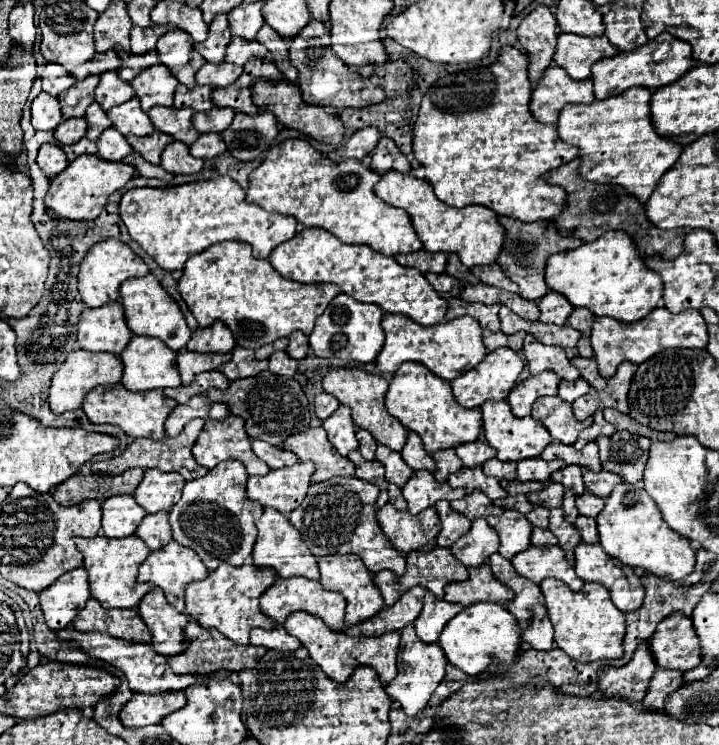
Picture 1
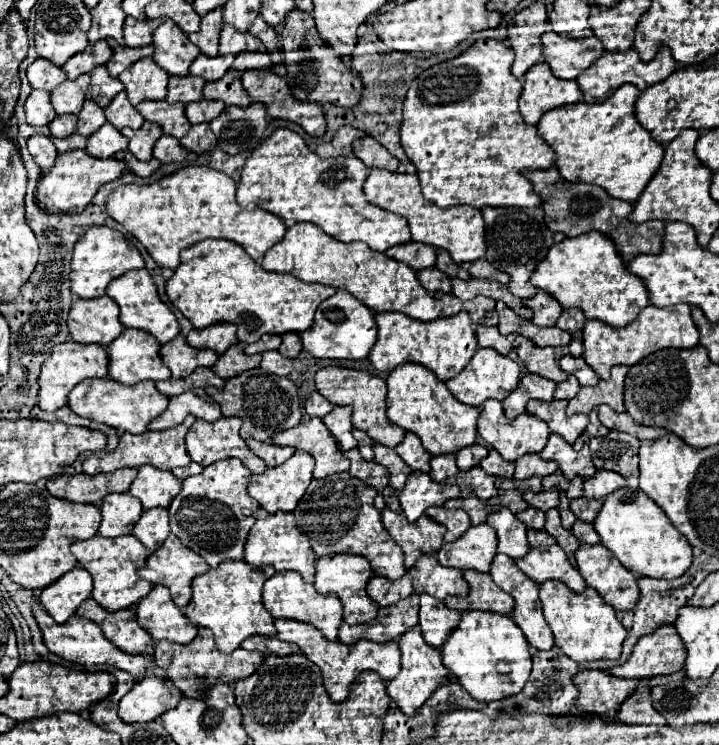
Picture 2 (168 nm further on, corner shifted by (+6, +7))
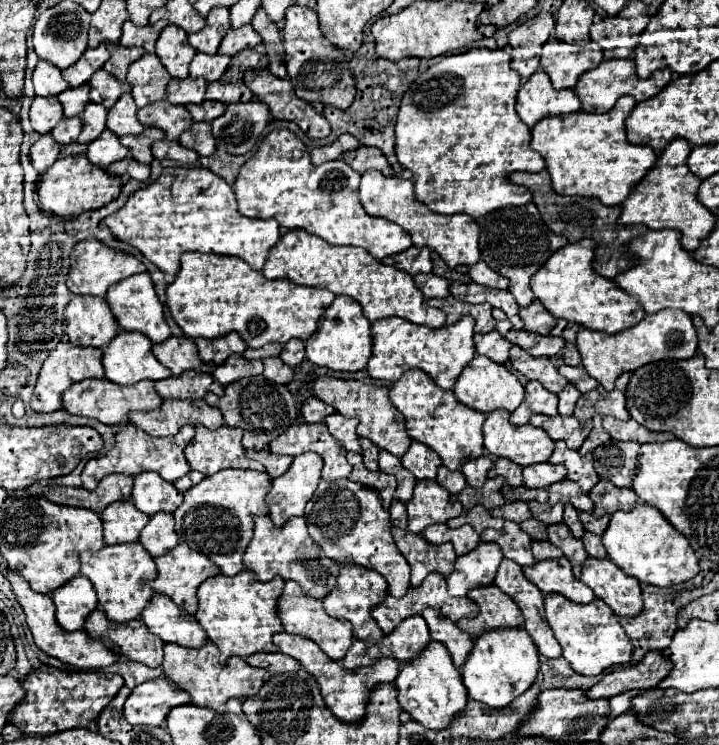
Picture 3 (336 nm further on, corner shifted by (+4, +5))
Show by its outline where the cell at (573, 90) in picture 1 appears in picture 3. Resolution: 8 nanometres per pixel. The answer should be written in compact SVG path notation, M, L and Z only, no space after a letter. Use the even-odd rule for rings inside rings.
M536 71L518 91L516 113L528 127L534 127L544 117L576 111L580 111L578 95L572 89L556 91L544 71Z

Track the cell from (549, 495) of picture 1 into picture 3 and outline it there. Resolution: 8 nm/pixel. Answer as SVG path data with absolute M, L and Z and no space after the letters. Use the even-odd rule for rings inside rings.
M530 503L530 511L532 511L532 517L534 519L540 519L542 523L546 525L554 525L554 523L562 523L562 511L564 511L564 505L562 503L556 503L554 507L550 505L540 505L540 503Z

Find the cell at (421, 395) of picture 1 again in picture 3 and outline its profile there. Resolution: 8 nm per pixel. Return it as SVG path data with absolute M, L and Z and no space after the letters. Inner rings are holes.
M406 371L402 379L392 385L390 401L406 417L406 429L410 437L434 449L440 455L442 465L450 471L458 471L462 463L482 455L482 425L486 415L462 405L452 391L440 389L424 371Z

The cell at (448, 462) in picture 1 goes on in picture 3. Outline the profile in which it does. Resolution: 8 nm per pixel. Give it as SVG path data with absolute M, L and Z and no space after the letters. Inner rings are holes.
M444 465L438 469L436 481L438 481L444 489L448 489L452 495L458 495L458 493L466 487L464 475L462 475L460 471L450 471L450 469L446 469Z

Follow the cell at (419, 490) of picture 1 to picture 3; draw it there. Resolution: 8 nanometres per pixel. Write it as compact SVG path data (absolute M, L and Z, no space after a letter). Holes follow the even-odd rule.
M418 481L408 509L408 531L422 533L426 527L446 523L462 513L462 505L450 501L450 493L436 481Z

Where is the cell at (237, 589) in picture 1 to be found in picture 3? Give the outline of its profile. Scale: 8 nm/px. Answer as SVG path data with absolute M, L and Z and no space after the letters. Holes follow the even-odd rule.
M240 571L234 577L216 575L206 579L198 587L198 623L206 629L208 639L218 647L222 663L232 655L248 657L254 653L276 653L278 647L272 643L274 633L282 633L282 621L278 619L278 599L282 595L284 579L274 577L268 583L260 583L254 573Z

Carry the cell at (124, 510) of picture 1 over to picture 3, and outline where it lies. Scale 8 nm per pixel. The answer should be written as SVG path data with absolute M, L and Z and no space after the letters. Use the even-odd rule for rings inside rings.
M118 501L106 507L102 513L104 523L104 543L106 545L120 545L138 541L140 531L148 523L148 515L138 511L130 501Z

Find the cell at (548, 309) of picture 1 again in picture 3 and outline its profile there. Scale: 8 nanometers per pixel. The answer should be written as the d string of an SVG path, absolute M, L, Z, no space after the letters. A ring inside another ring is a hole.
M538 299L532 301L530 307L526 309L520 309L520 317L524 321L524 329L526 331L534 331L538 335L550 335L554 323L556 323L556 317L552 317Z

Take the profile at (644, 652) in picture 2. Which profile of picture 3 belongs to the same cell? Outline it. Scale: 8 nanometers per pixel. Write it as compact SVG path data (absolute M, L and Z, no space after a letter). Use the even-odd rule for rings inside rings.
M650 651L642 663L616 669L602 677L594 687L586 691L590 699L610 699L630 689L654 689L672 669L672 663L658 651Z

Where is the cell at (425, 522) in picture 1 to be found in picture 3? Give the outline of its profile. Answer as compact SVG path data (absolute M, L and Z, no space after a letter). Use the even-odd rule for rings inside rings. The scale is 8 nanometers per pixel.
M392 529L394 541L398 551L406 557L406 561L412 567L412 585L418 587L428 573L440 573L440 575L450 575L454 571L454 547L452 543L444 545L430 545L424 541L420 535L414 535L404 529Z

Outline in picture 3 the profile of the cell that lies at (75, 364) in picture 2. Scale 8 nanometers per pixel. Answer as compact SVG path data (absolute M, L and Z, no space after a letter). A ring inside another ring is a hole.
M58 343L48 359L42 365L42 371L38 375L38 383L32 393L32 411L36 413L52 413L62 409L62 393L78 381L84 379L102 379L104 367L102 367L102 349L90 349L90 347L78 347L72 343Z

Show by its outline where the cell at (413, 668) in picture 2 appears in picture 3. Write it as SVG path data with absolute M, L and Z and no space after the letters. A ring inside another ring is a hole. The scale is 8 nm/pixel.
M432 641L420 655L418 659L412 659L406 663L394 681L398 689L398 703L402 711L410 713L414 721L424 725L426 729L446 729L454 717L458 717L468 703L466 687L462 683L462 673L460 669L454 667L450 653L446 647L438 641Z

